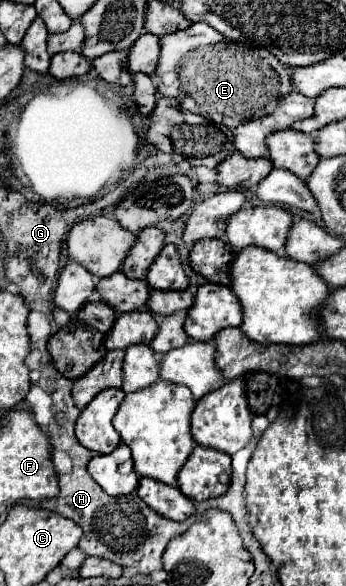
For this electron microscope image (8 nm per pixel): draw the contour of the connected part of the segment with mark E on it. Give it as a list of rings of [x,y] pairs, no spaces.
[[[193,23],[185,31],[163,35],[159,43],[161,43],[161,55],[159,55],[157,69],[151,75],[153,83],[157,85],[159,97],[173,97],[179,101],[183,111],[197,113],[229,129],[237,127],[239,123],[247,123],[249,119],[261,119],[265,115],[271,115],[281,95],[293,91],[289,69],[283,63],[279,63],[275,55],[271,55],[261,47],[245,47],[233,43],[225,39],[221,33],[217,33],[213,27],[209,27],[207,23]]]

